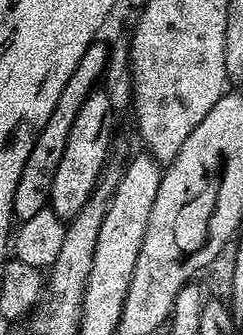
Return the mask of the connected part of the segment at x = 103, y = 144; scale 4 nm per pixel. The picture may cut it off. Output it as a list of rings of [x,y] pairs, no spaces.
[[[103,88],[93,90],[86,104],[82,104],[82,109],[78,112],[77,119],[74,120],[74,128],[70,128],[70,140],[66,140],[66,152],[62,152],[58,172],[54,172],[50,208],[59,218],[65,220],[73,218],[81,211],[86,200],[90,200],[90,192],[114,145],[112,119],[114,119],[114,113],[110,106],[110,96]]]

